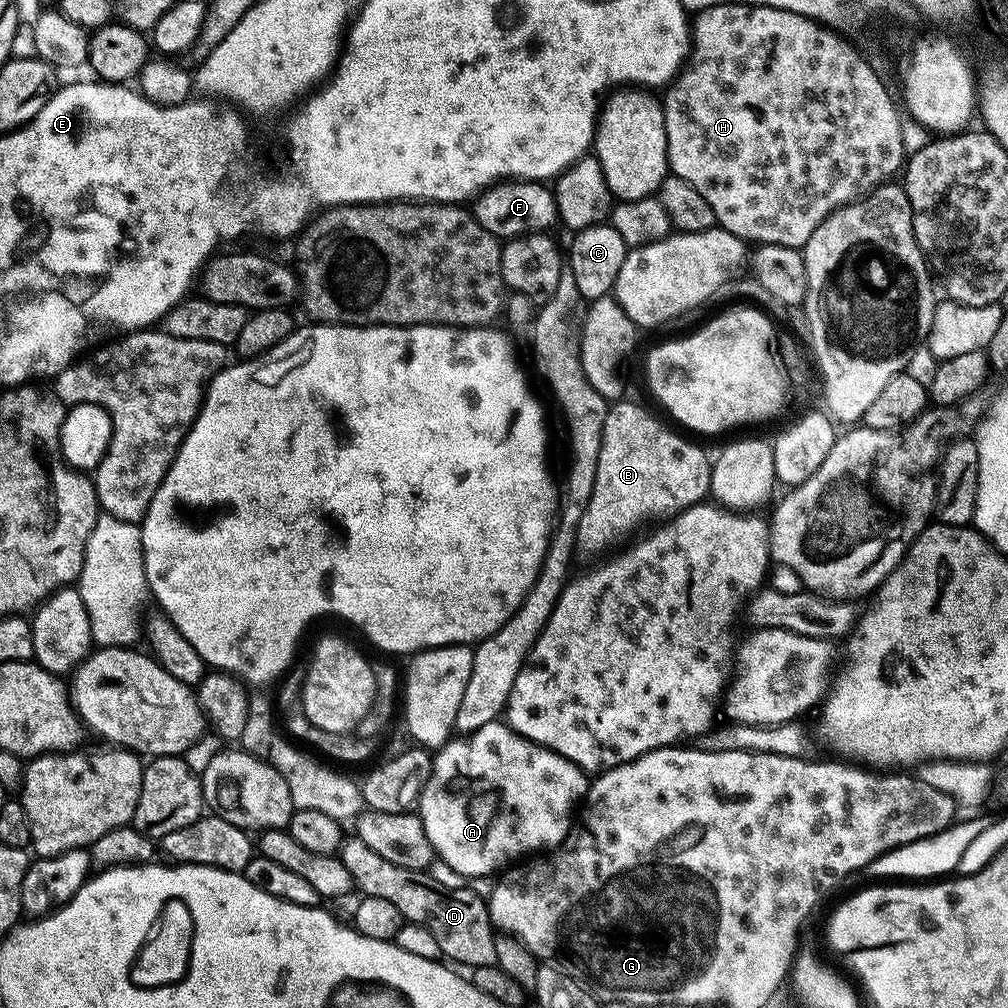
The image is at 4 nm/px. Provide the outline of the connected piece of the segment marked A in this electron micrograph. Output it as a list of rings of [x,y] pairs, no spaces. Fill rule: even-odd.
[[[495,720],[473,732],[457,735],[447,744],[435,749],[432,758],[432,773],[420,795],[418,815],[426,830],[426,838],[430,838],[430,846],[436,851],[439,863],[444,863],[450,871],[457,872],[460,876],[488,876],[491,872],[499,873],[501,870],[507,869],[513,862],[523,861],[533,854],[559,848],[560,843],[568,837],[568,831],[572,829],[574,813],[583,801],[584,795],[588,793],[589,783],[589,777],[574,762],[562,758],[562,754],[552,752],[549,748],[538,746],[533,740],[522,738],[514,729],[509,728],[507,723]]]

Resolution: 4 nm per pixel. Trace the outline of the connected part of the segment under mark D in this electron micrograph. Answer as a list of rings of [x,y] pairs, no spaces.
[[[354,834],[341,843],[338,855],[364,896],[383,898],[398,909],[398,914],[402,914],[407,923],[426,926],[426,930],[434,934],[438,946],[442,946],[442,957],[453,965],[477,968],[496,964],[495,940],[498,932],[492,927],[488,902],[483,895],[480,897],[468,888],[451,888],[428,876],[432,874],[427,871],[415,872],[406,866],[394,866],[394,862],[386,862],[386,858],[374,854],[374,850],[370,850],[370,846]]]

